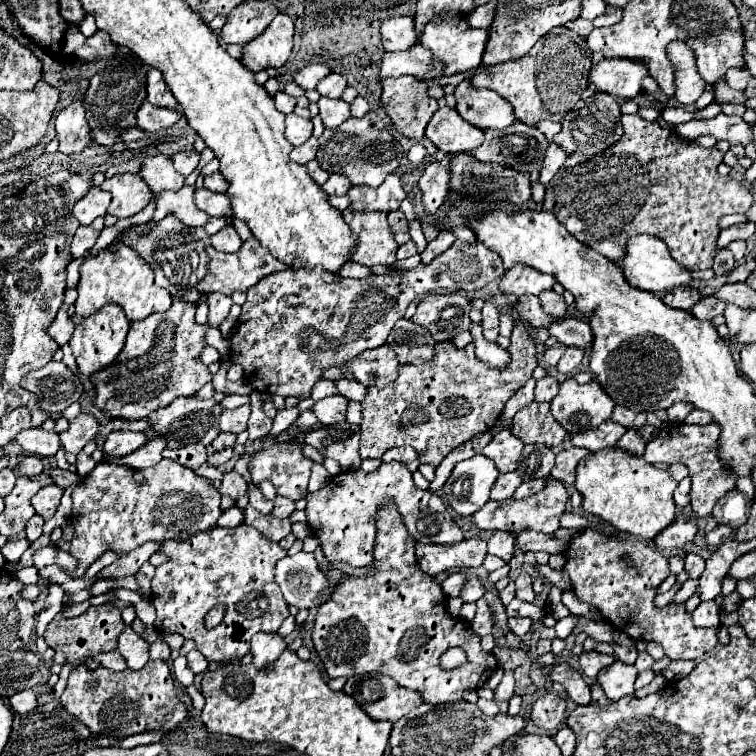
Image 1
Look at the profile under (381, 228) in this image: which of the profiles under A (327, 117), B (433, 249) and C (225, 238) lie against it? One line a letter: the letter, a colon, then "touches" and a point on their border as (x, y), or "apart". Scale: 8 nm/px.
A: apart
B: apart
C: apart

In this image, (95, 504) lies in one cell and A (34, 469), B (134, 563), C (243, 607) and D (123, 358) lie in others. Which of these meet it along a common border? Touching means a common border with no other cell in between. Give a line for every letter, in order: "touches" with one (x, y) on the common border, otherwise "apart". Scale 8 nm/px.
A: apart
B: touches (140, 545)
C: touches (190, 535)
D: apart

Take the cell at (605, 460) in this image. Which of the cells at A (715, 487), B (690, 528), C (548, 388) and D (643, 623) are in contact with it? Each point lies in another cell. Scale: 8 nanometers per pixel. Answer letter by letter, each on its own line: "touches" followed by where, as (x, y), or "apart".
A: touches (647, 461)
B: touches (664, 527)
C: apart
D: touches (637, 537)

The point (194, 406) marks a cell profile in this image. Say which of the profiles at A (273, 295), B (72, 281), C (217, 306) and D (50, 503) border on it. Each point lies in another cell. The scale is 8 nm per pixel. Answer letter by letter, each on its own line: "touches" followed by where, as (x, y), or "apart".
A: apart
B: apart
C: apart
D: apart

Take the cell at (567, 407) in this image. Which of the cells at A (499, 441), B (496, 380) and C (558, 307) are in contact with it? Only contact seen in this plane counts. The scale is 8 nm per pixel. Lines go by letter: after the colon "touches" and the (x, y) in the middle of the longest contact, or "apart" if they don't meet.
A: apart
B: apart
C: apart

